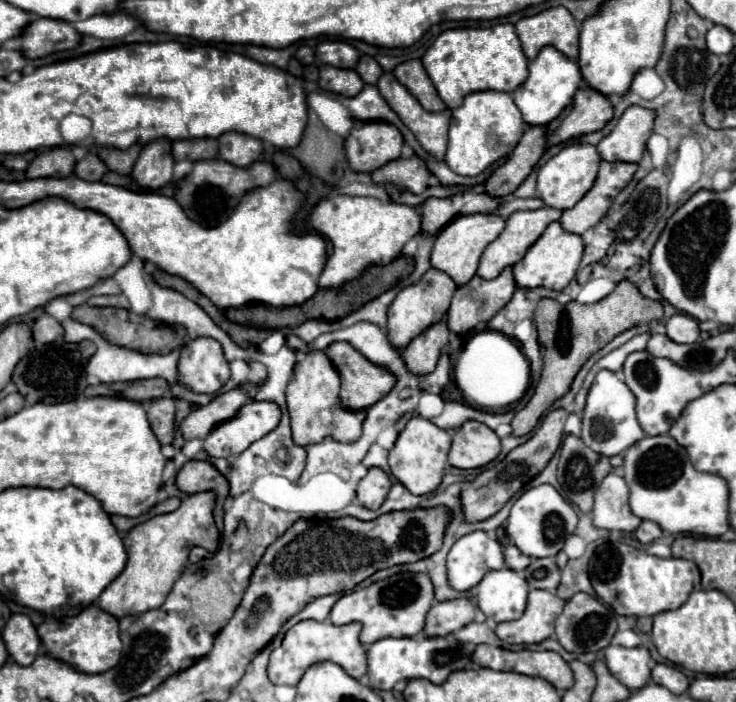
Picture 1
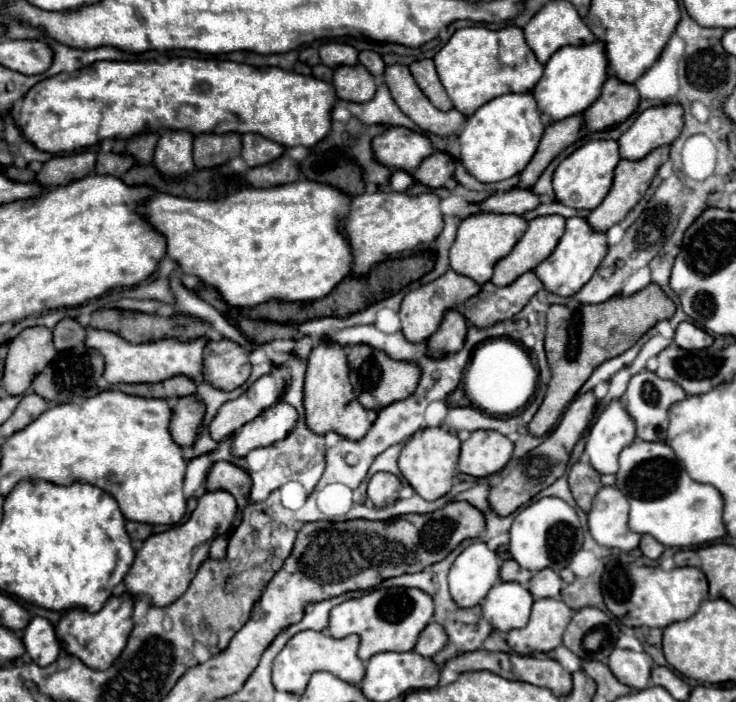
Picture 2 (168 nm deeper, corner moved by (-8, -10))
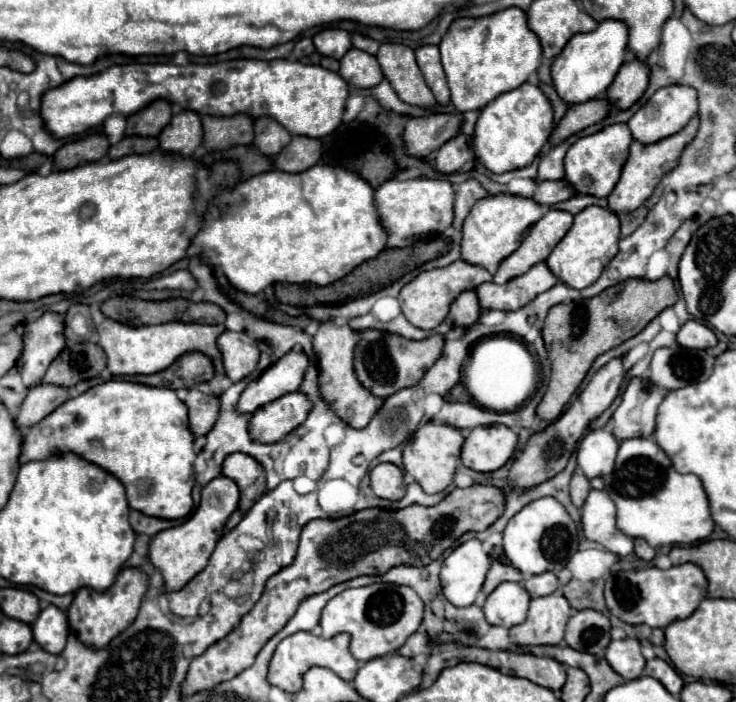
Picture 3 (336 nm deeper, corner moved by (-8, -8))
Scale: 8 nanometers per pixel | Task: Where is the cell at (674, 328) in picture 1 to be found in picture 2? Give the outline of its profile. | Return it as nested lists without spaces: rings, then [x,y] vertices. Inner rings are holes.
[[[680,322],[680,326],[676,328],[674,344],[684,350],[702,350],[708,348],[712,342],[714,338],[704,328],[698,328],[692,322]]]

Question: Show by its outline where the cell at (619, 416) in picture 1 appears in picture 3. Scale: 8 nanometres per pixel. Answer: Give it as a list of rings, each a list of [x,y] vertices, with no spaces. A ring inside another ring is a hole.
[[[598,428],[586,434],[586,438],[578,446],[578,468],[580,472],[592,480],[596,476],[606,476],[612,472],[616,452],[618,452],[618,440],[614,434],[606,428]]]

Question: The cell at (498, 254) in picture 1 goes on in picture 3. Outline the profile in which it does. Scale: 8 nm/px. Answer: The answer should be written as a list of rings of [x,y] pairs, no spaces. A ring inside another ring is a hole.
[[[548,210],[526,234],[520,248],[512,252],[500,264],[498,272],[494,274],[496,284],[504,284],[524,272],[528,272],[534,264],[544,262],[552,248],[564,238],[568,228],[572,226],[574,216],[566,210]]]

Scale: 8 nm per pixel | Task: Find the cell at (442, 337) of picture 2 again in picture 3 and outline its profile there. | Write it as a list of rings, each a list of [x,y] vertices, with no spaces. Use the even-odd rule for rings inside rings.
[[[464,290],[464,294],[460,294],[460,298],[456,298],[450,306],[450,320],[462,328],[468,328],[480,318],[480,310],[476,290]]]

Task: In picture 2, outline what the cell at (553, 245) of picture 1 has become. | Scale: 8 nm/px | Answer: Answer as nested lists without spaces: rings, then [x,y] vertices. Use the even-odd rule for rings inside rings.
[[[568,218],[564,236],[560,238],[554,252],[536,266],[536,276],[540,278],[544,290],[556,296],[574,296],[596,272],[602,258],[606,256],[606,236],[602,232],[594,232],[584,218]]]

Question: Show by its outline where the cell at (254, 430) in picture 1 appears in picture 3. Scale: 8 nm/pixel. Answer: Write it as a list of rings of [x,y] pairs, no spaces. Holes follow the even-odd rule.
[[[284,394],[276,402],[268,402],[268,406],[262,406],[254,412],[250,420],[250,436],[264,444],[278,442],[294,428],[298,428],[310,410],[312,402],[308,402],[306,394]]]

